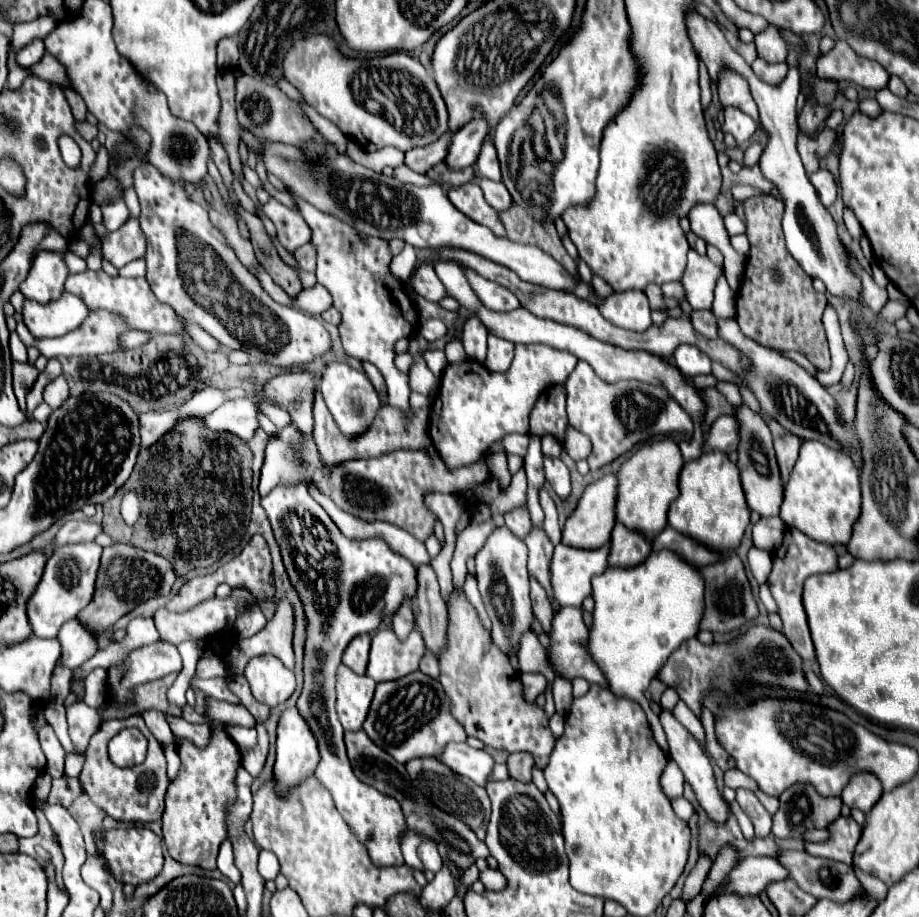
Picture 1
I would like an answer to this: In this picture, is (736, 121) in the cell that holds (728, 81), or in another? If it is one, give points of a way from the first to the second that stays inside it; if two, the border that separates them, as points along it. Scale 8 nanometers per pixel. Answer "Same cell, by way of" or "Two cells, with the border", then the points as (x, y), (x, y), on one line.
Two cells, with the border (725, 108), (740, 108), (740, 111), (743, 111), (745, 112), (745, 114), (751, 116), (751, 118), (760, 126)

